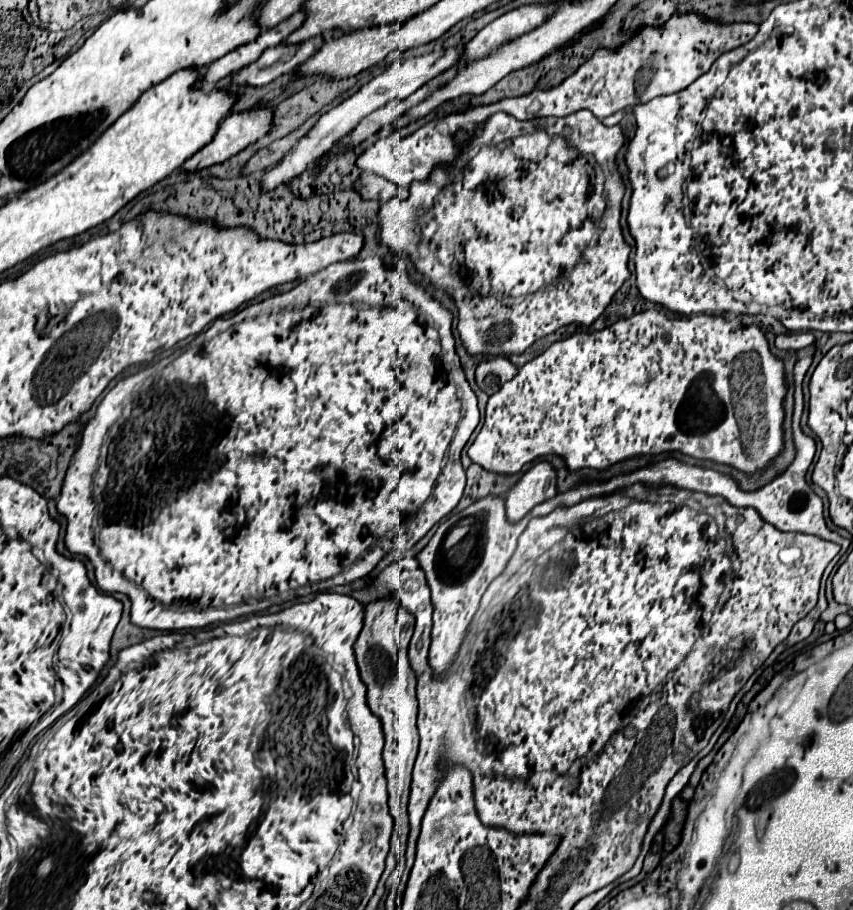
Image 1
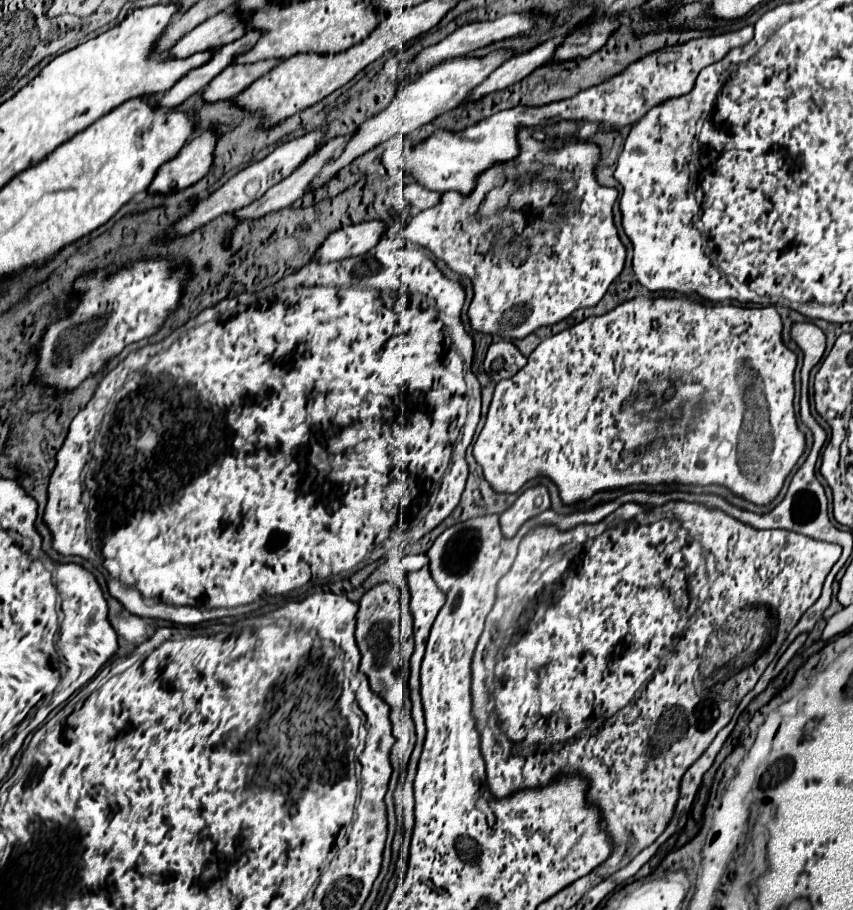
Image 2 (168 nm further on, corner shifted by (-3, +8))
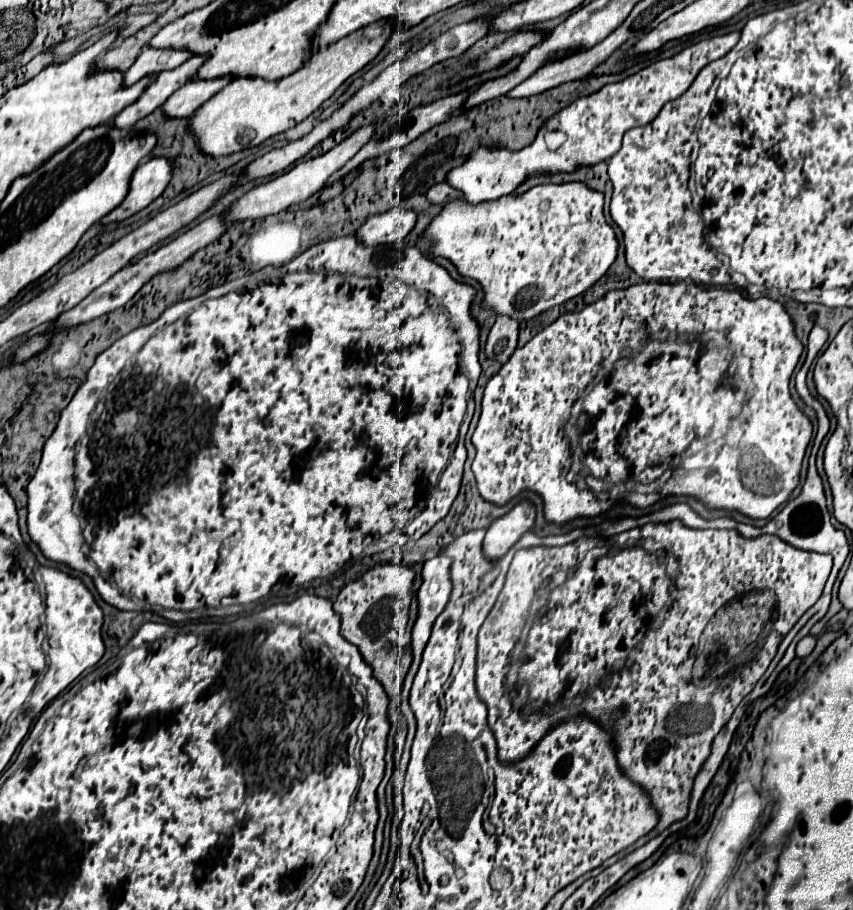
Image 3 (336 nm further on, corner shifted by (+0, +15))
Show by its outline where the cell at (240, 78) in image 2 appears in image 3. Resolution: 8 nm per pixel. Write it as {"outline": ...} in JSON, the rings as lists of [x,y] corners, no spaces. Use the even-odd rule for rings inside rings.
{"outline":[[[223,77],[219,81],[189,81],[177,93],[173,93],[163,103],[163,113],[169,119],[183,119],[191,117],[207,99],[211,99],[219,89],[223,89],[231,79]]]}

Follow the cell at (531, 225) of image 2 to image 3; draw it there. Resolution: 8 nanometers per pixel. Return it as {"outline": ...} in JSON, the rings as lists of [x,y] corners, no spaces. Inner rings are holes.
{"outline":[[[583,183],[539,185],[519,197],[505,195],[497,201],[485,201],[479,205],[451,201],[431,221],[423,237],[431,241],[433,255],[449,259],[461,277],[479,281],[485,291],[485,305],[493,307],[497,315],[507,315],[517,321],[533,319],[535,315],[587,291],[605,275],[617,257],[615,233],[603,217],[603,193],[591,191]]]}

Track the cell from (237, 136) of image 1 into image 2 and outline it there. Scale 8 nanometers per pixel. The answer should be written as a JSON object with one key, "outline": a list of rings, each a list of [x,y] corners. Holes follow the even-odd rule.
{"outline":[[[216,132],[196,134],[174,160],[160,166],[150,192],[174,192],[196,184],[212,168],[212,148],[216,148]]]}

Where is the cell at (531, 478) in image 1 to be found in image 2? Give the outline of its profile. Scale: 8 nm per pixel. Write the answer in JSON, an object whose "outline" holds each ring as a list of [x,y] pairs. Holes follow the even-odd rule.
{"outline":[[[544,484],[524,490],[518,500],[500,514],[500,526],[504,536],[514,536],[518,528],[532,516],[550,508],[550,494]]]}

